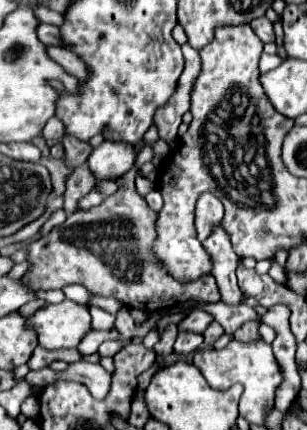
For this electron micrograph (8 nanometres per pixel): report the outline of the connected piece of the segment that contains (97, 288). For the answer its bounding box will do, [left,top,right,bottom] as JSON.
[25,168,221,314]

